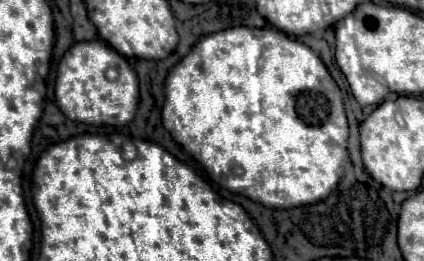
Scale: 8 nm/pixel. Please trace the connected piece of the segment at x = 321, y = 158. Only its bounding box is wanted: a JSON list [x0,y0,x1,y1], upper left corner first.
[161,26,349,210]

